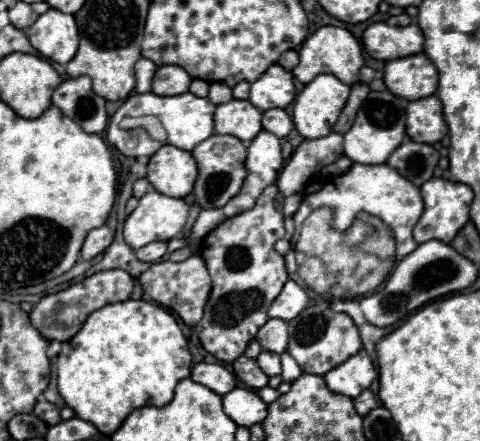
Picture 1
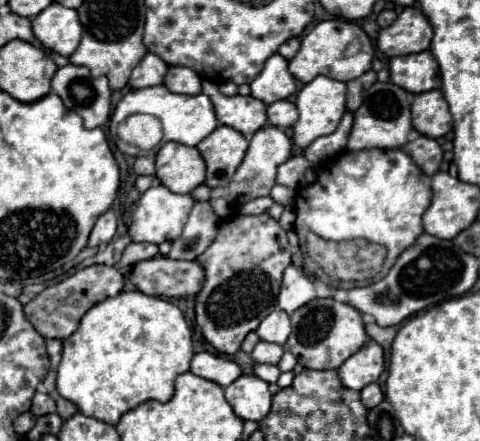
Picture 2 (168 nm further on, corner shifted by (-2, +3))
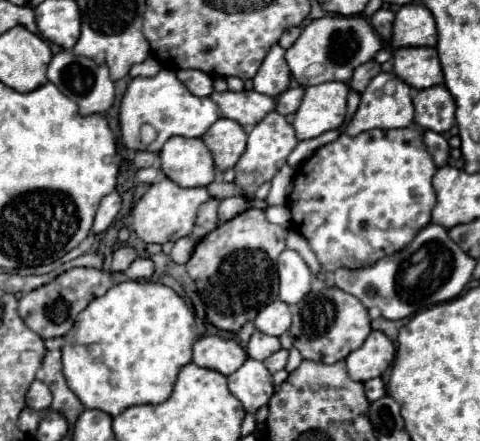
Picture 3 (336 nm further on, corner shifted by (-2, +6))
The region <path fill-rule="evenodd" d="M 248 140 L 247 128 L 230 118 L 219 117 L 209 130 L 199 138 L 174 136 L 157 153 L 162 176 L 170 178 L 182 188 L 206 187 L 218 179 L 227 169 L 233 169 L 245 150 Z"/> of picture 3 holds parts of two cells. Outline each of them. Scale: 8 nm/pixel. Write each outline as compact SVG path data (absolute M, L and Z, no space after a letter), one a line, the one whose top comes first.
M219 117L200 137L211 151L217 174L220 175L235 167L235 163L245 150L248 130L235 120Z
M174 136L163 145L163 149L157 153L159 157L159 170L162 176L170 178L182 188L206 187L218 179L218 174L212 158L201 137L185 138Z

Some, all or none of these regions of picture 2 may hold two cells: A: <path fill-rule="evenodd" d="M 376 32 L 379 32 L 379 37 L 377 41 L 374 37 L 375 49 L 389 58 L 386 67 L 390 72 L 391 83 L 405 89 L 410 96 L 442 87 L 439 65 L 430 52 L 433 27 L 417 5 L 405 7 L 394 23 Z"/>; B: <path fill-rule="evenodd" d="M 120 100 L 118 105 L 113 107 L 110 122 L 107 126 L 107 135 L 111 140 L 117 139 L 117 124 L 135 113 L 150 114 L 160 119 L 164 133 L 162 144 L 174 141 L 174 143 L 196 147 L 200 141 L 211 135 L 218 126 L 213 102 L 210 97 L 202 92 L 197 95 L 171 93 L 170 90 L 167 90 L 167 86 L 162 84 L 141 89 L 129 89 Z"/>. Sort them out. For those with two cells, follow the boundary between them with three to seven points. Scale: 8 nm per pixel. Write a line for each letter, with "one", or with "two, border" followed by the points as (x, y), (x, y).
A: two, border (429, 50), (392, 56), (389, 59)
B: one

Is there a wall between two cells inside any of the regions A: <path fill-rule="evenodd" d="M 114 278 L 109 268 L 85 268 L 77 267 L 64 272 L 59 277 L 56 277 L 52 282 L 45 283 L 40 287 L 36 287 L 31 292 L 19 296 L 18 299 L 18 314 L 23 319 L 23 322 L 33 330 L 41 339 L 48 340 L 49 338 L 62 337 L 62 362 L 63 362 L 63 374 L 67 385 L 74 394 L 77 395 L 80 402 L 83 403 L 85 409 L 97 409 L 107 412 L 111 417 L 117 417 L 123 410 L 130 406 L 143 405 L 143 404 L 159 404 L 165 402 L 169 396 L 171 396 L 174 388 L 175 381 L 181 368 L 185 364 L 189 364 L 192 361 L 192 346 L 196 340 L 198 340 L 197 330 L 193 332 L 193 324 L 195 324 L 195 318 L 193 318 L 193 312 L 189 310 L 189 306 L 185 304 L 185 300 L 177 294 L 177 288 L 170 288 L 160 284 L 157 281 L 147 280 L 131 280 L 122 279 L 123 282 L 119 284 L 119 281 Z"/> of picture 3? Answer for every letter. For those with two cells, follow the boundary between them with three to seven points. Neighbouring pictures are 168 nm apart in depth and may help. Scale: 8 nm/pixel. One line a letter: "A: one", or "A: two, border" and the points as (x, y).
A: two, border (115, 280), (104, 293), (95, 297), (75, 317), (73, 325), (63, 337)

